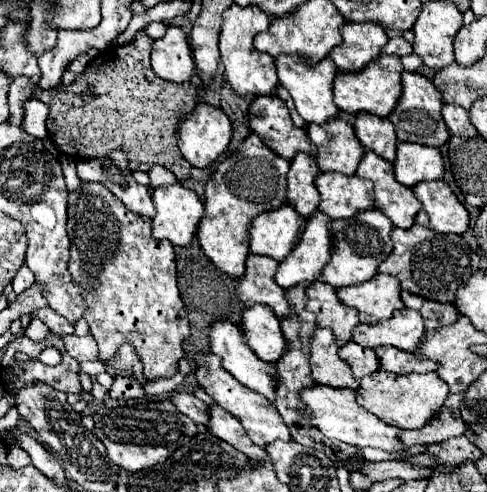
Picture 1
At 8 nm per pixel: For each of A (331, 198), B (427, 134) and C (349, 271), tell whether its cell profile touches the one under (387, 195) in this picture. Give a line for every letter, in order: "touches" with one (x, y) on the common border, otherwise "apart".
A: touches (369, 182)
B: apart
C: touches (385, 215)

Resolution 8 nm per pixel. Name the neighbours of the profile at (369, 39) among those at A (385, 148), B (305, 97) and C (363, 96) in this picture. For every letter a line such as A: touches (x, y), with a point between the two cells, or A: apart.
A: apart
B: touches (333, 62)
C: touches (359, 69)

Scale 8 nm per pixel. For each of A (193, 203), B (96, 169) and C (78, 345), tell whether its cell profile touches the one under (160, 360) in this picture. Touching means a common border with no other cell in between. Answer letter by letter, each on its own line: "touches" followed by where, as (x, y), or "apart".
A: touches (156, 237)
B: touches (118, 198)
C: touches (96, 343)

